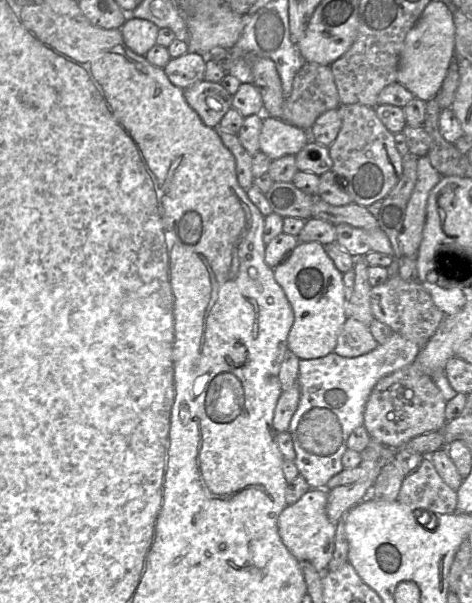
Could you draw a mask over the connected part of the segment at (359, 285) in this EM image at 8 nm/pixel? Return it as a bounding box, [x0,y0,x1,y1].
[348,256,374,326]

